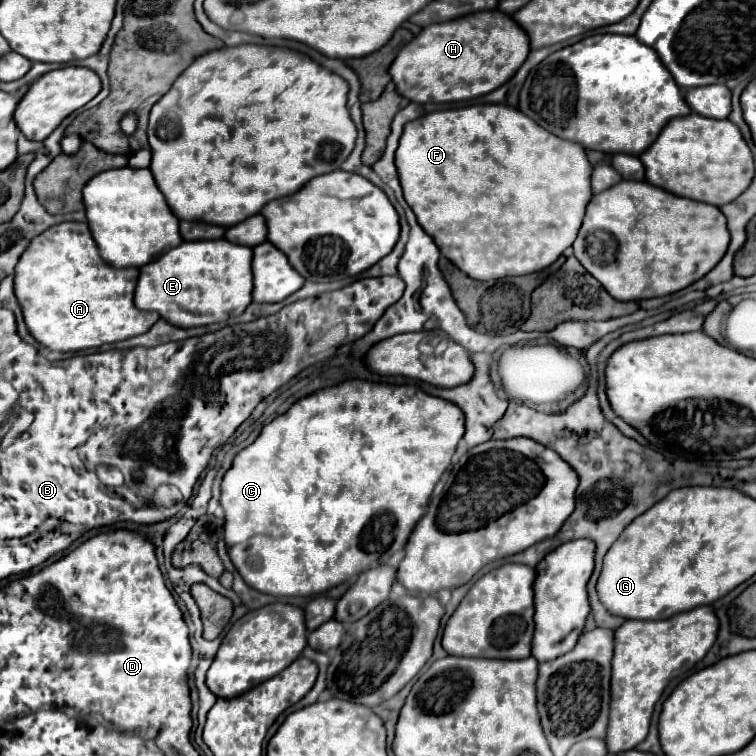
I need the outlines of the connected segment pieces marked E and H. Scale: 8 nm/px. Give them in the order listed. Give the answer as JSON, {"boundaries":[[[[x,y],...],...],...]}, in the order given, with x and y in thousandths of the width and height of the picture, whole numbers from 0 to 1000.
{"boundaries":[[[[262,317],[262,320],[241,320],[235,328],[217,333],[212,341],[190,349],[185,354],[185,368],[180,378],[177,399],[185,410],[209,413],[217,423],[230,431],[257,434],[272,431],[280,426],[296,426],[302,421],[317,418],[325,405],[333,399],[333,328],[323,328],[320,323],[302,323],[302,317]]],[[[661,13],[627,16],[608,26],[561,37],[526,69],[516,87],[516,101],[526,122],[545,135],[561,138],[574,130],[608,135],[661,116],[677,98],[683,98],[698,69],[698,48],[677,32],[677,21]]]]}

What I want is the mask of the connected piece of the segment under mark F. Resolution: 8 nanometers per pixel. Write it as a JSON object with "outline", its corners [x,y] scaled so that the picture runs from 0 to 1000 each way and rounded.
{"outline":[[[656,138],[614,140],[606,146],[571,148],[553,159],[540,161],[534,167],[529,193],[524,198],[524,222],[526,222],[529,243],[534,251],[534,262],[537,262],[540,272],[548,278],[553,296],[561,302],[561,307],[566,307],[566,312],[571,312],[571,317],[577,320],[577,325],[582,328],[582,333],[587,339],[619,339],[619,341],[593,341],[593,344],[627,370],[656,370],[656,368],[669,368],[669,365],[693,365],[693,362],[704,362],[704,360],[714,360],[714,357],[725,354],[762,317],[767,296],[772,291],[775,272],[783,262],[783,249],[780,249],[783,217],[775,209],[775,198],[767,190],[757,190],[757,188],[741,185],[738,180],[730,180],[725,172],[714,169],[706,159],[698,159],[698,153],[693,153],[685,143],[677,143],[677,140],[656,140]]]}

